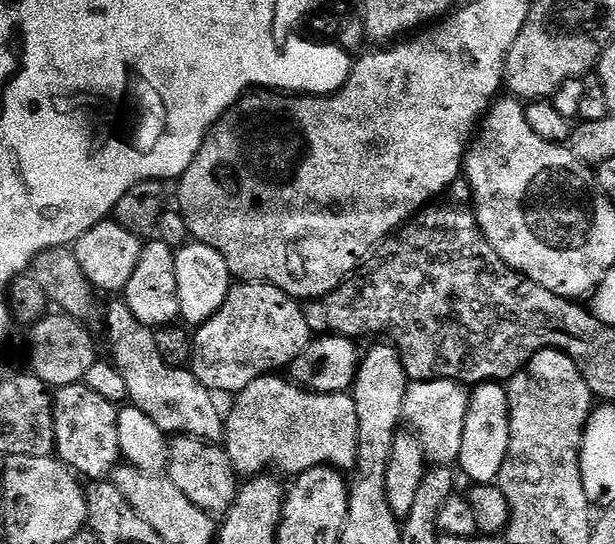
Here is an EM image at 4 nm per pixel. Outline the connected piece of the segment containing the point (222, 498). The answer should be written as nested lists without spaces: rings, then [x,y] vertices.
[[[174,436],[167,445],[167,476],[171,483],[175,483],[175,487],[179,487],[179,491],[183,491],[183,495],[187,495],[187,499],[191,499],[191,503],[195,503],[195,507],[214,519],[224,518],[237,498],[239,481],[229,456],[220,444],[211,441]]]

